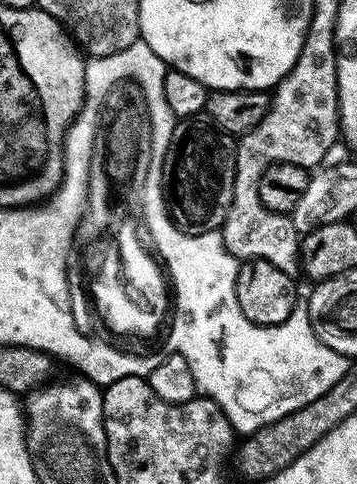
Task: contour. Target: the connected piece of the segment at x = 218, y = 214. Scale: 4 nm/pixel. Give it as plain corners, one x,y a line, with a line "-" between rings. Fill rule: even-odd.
193,117
181,119
173,126
172,140
164,158
164,206
176,228
188,235
201,235
207,231
220,231
230,213
234,197
236,172
236,139
224,134
211,119

